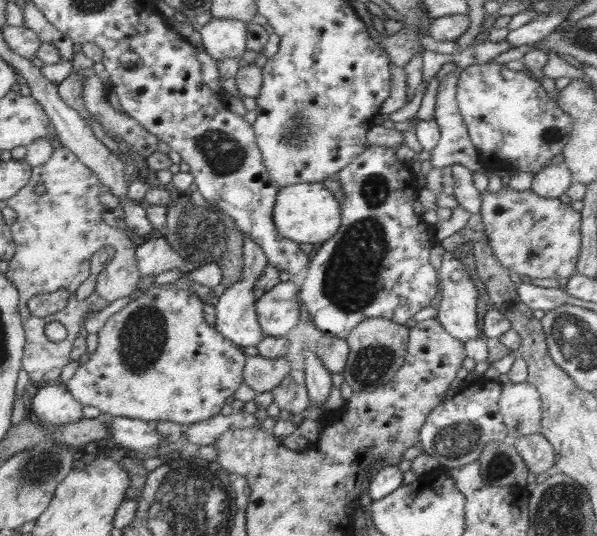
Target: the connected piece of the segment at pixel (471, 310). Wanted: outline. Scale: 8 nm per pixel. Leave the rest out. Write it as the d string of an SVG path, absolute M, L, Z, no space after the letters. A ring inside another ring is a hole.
M449 251L444 253L440 267L440 280L442 280L442 298L436 314L438 322L450 336L462 340L464 344L468 340L477 338L478 318L476 302L478 302L478 289L469 277L468 272L466 272L462 261L456 257L455 253Z

